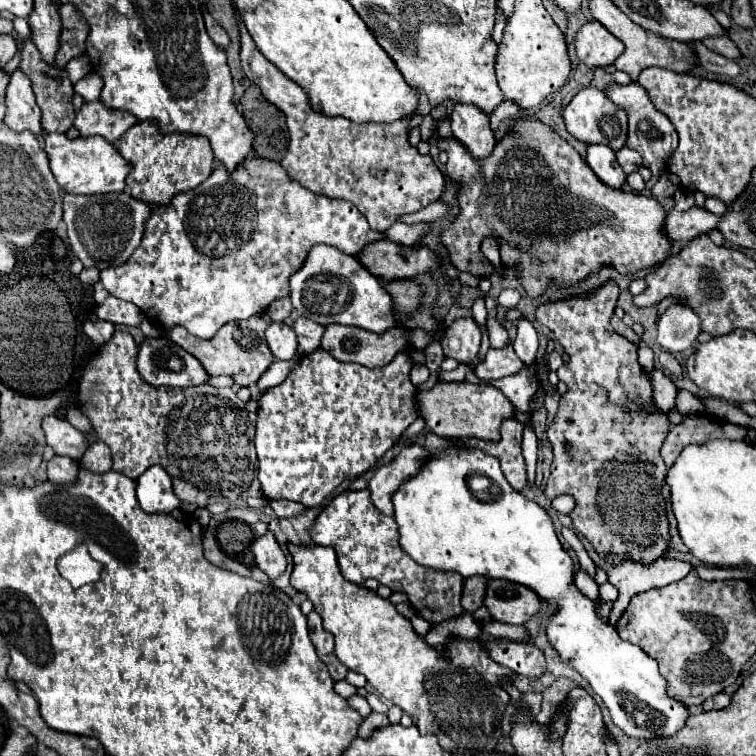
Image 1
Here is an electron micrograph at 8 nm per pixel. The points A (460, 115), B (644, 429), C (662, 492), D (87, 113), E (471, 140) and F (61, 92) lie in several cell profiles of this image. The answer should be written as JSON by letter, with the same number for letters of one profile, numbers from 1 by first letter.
{"A":1,"B":2,"C":2,"D":3,"E":1,"F":4}

